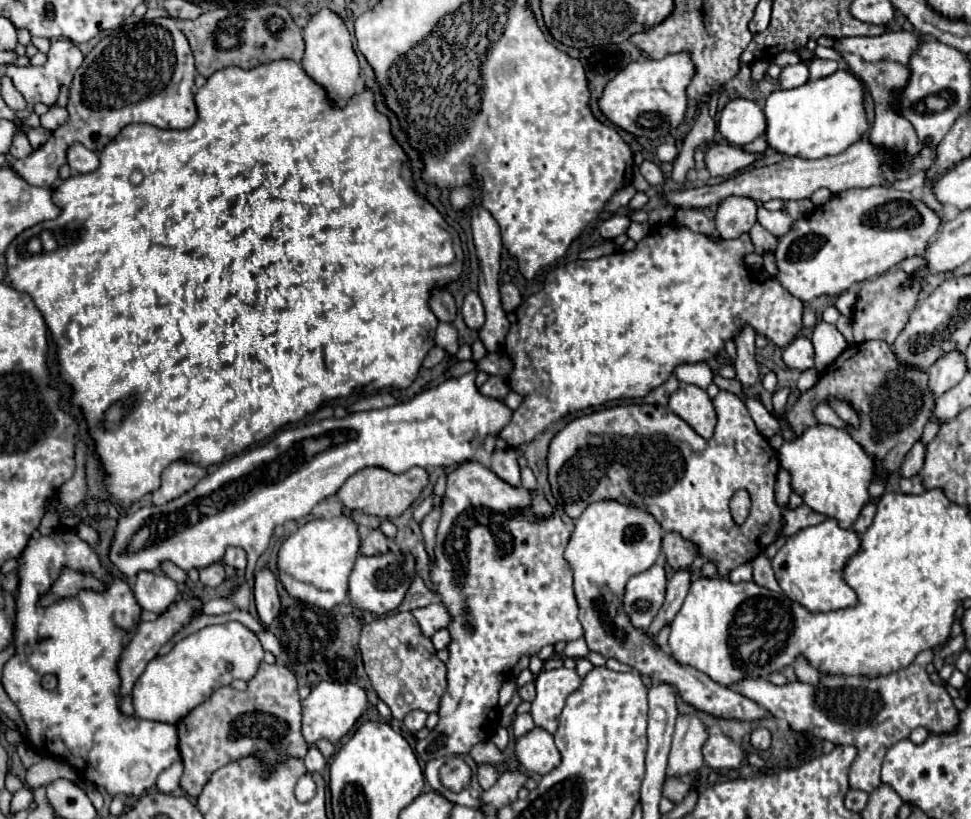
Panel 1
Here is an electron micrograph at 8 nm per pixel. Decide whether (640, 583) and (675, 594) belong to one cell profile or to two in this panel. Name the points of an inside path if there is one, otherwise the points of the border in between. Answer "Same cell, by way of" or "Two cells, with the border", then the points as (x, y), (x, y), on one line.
Two cells, with the border (647, 631), (664, 604), (668, 578)

